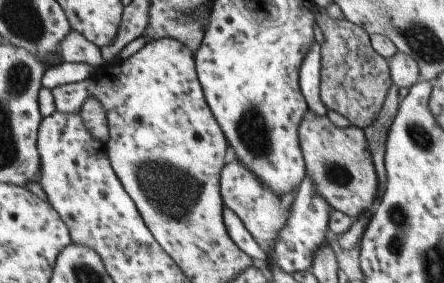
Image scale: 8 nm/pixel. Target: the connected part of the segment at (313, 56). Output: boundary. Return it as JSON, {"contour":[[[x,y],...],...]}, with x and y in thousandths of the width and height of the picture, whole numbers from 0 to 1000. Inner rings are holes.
{"contour":[[[714,152],[700,166],[696,198],[678,237],[678,311],[712,410],[734,413],[741,378],[723,339],[725,170]]]}

